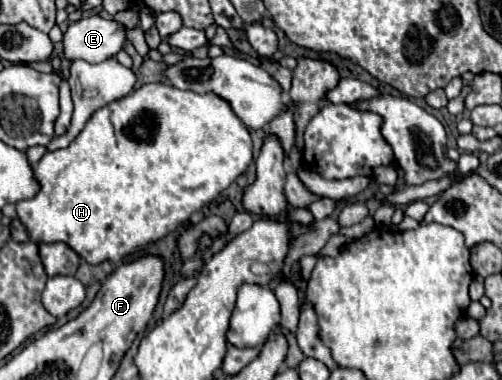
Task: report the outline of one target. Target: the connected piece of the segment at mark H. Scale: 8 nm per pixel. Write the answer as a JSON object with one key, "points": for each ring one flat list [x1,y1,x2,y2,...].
{"points":[[144,84,138,90,134,90,132,94,96,110,92,114,92,118,88,120,88,124,84,126,84,130,76,136,76,140,64,148,64,150,56,150,56,152,48,152,42,156,42,160,34,166,34,178,40,184,40,190,34,198,30,200,20,200,16,204,18,210,18,218,20,222,26,226,26,230,30,232,30,238,34,242,64,242,70,248,74,248,74,252,78,252,88,264,100,264,100,262,112,262,118,264,122,262,126,256,136,254,138,250,144,250,148,244,164,238,166,234,174,232,182,222,186,222,196,210,200,210,204,204,212,202,222,190,226,190,252,162,252,138,248,128,244,126,244,122,234,114,232,106,208,92,208,94,196,94,192,90,178,90,178,88,170,88,170,84]]}

